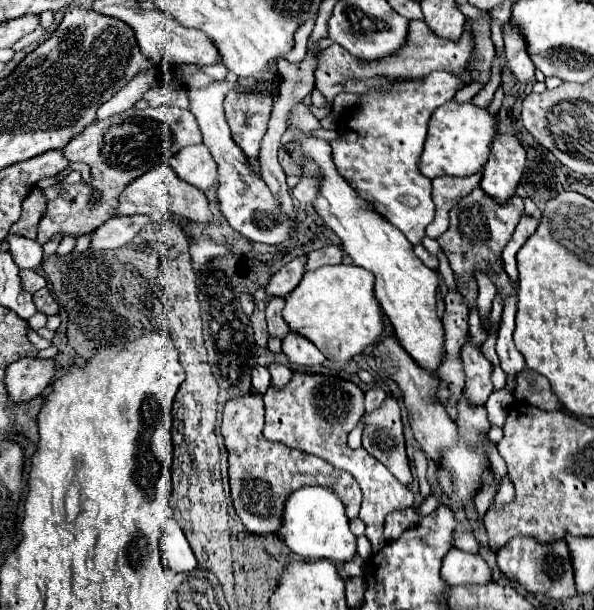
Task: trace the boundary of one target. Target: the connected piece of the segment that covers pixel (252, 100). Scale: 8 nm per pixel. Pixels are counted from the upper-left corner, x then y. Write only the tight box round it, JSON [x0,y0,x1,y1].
[226,92,272,160]

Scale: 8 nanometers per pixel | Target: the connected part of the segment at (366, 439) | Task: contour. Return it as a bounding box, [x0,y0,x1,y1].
[362,396,412,484]

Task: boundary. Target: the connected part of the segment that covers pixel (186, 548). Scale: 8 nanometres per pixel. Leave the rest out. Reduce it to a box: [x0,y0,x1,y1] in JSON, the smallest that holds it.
[160,520,196,574]

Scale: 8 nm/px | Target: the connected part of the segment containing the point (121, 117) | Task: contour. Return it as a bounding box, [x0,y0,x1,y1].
[38,106,202,244]

